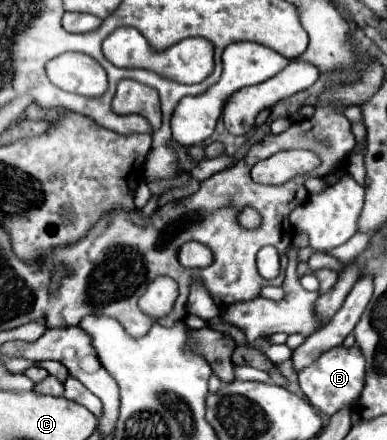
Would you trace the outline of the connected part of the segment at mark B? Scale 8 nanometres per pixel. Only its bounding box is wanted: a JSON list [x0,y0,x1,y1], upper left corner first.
[298,348,364,416]

